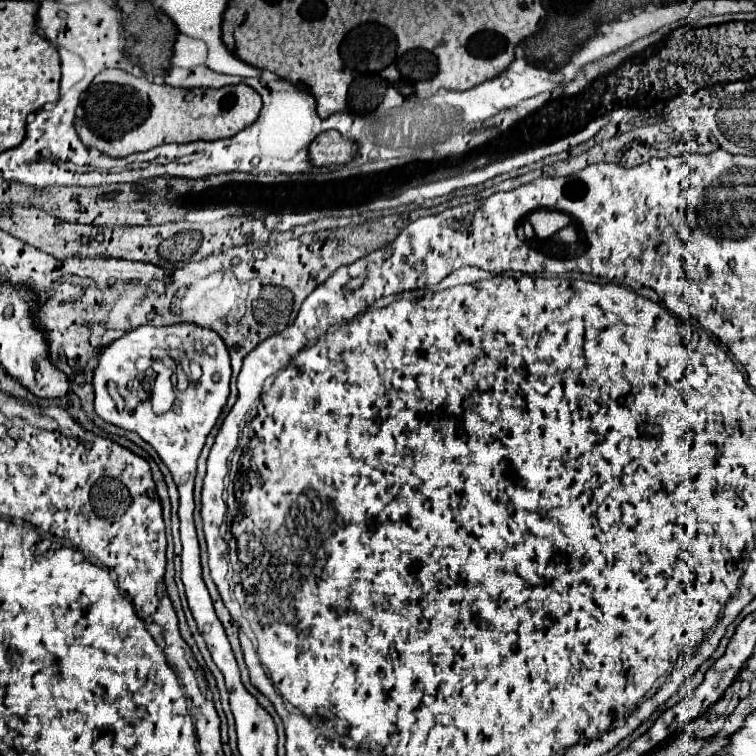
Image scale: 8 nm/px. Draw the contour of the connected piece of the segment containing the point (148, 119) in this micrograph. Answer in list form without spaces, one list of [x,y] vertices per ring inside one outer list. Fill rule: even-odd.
[[[106,69],[86,89],[82,103],[76,109],[76,133],[88,149],[98,149],[108,157],[126,157],[138,151],[148,151],[164,143],[192,143],[192,141],[216,141],[232,137],[238,131],[252,125],[262,109],[260,95],[240,83],[222,89],[176,89],[170,85],[150,83],[146,77],[134,77],[120,69]],[[140,109],[148,109],[140,123]]]

